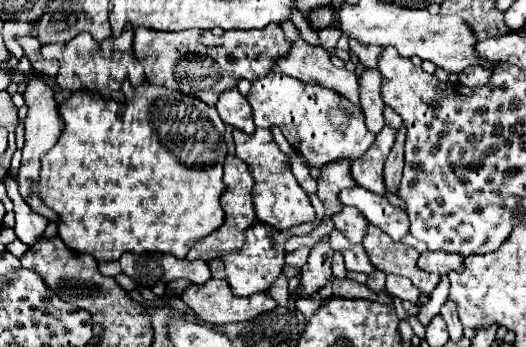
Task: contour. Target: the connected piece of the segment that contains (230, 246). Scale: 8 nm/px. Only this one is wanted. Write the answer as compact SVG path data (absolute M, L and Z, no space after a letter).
M228 154L226 162L224 162L224 186L226 190L220 196L220 206L226 214L224 224L214 230L212 234L204 236L202 240L198 240L198 244L194 244L194 248L190 248L188 252L188 260L212 260L212 258L220 258L222 252L230 252L230 250L238 250L242 248L242 238L244 238L244 230L256 224L256 214L254 214L254 206L250 200L250 190L252 190L252 176L248 172L248 166L236 156L236 154Z

